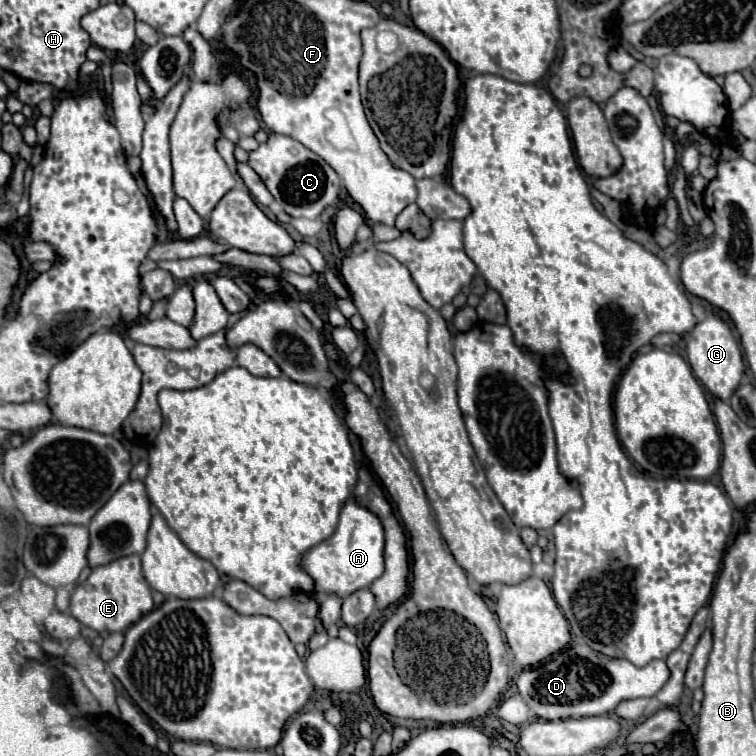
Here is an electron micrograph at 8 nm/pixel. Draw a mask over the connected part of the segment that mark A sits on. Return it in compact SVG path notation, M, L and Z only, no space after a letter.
M351 498L339 514L335 534L307 550L301 556L301 568L315 582L313 592L327 592L345 598L355 590L369 588L369 584L383 574L383 546L385 538L381 520Z

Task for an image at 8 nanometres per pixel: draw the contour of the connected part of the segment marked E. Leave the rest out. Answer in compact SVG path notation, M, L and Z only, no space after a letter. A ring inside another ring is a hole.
M139 554L119 558L117 562L109 562L109 566L99 566L97 570L93 570L89 578L73 590L69 606L69 614L73 618L97 630L99 634L125 632L133 622L137 622L149 610L153 610L153 596L141 572Z

